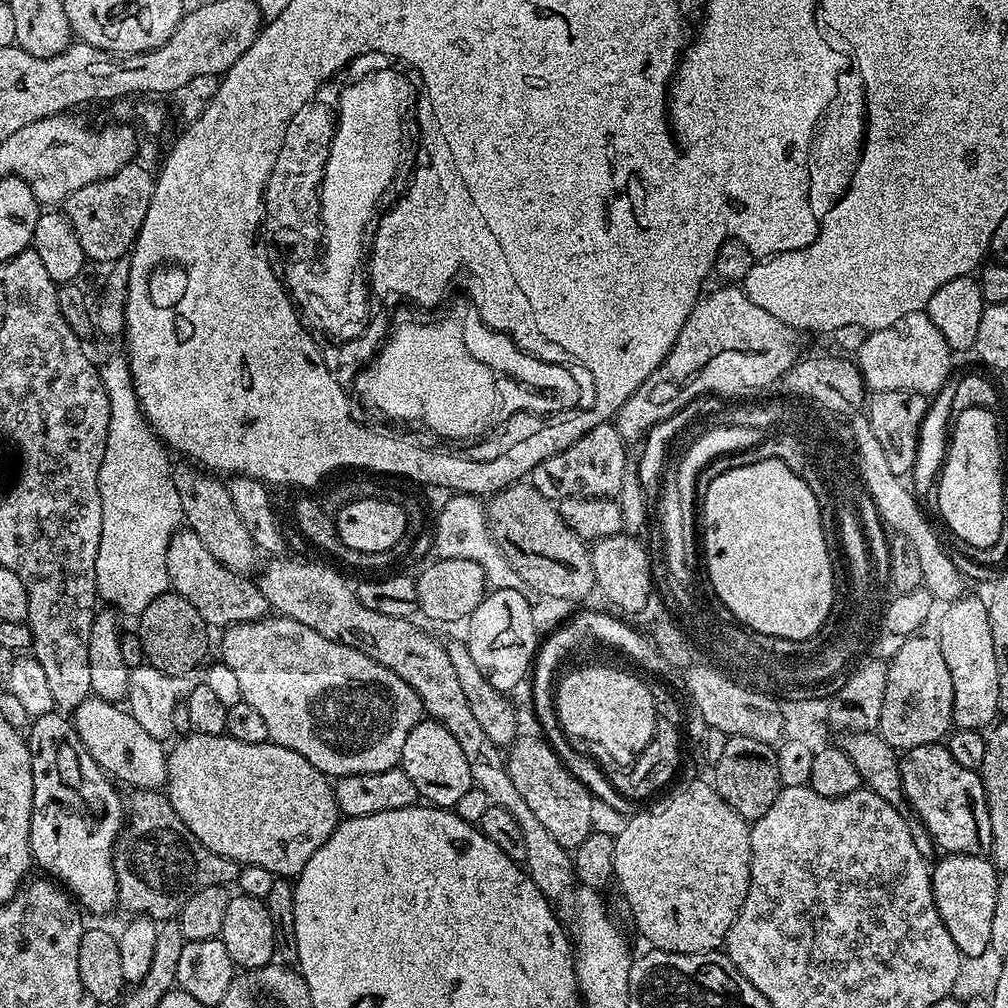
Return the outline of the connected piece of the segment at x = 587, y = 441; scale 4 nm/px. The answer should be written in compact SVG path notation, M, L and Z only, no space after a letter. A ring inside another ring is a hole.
M615 423L594 426L594 430L578 438L574 446L566 446L562 454L554 454L554 458L538 462L530 477L531 486L534 490L538 490L538 494L553 502L579 496L619 497L630 459L630 453L624 448L627 448L626 441L622 438L622 434L618 434Z

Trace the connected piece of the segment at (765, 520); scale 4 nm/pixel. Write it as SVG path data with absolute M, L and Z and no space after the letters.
M753 459L753 464L744 464L741 468L729 467L724 481L717 482L712 491L708 492L708 508L702 513L702 532L704 528L704 564L708 567L710 588L717 592L718 598L737 617L741 625L751 628L763 635L780 636L782 639L808 639L819 630L827 616L831 614L835 600L835 578L831 553L826 550L826 538L820 521L820 500L812 492L810 486L793 468L780 460Z

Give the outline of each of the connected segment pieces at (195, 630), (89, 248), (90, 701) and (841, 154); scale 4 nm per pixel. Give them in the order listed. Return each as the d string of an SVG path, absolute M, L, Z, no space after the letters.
M169 590L154 598L150 606L140 612L138 623L144 659L147 664L154 666L154 670L162 670L162 674L167 676L184 678L187 672L192 672L200 663L205 663L210 625L202 618L202 614L198 614L198 610L194 610L194 606L190 606L190 602L186 602L186 598L182 598L178 593Z
M133 162L113 176L90 182L90 186L82 186L82 190L74 190L74 194L68 196L62 211L74 226L89 261L97 260L107 265L125 259L131 253L142 230L142 222L146 222L146 210L150 210L155 185L153 173L148 173L140 162Z
M94 695L87 696L82 706L76 708L74 723L78 738L84 743L84 749L90 754L90 758L94 758L94 762L98 762L102 771L115 778L121 785L129 784L129 789L132 790L160 790L167 785L168 754L165 745L146 734L146 730L138 726L131 712L119 703Z
M840 90L816 127L808 156L810 206L819 218L823 218L851 186L864 150L865 135L866 105L863 95L859 91Z

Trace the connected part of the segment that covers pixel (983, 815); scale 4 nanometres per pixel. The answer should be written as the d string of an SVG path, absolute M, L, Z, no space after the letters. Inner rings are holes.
M943 743L909 748L900 760L900 777L907 807L913 808L915 819L926 826L932 843L944 854L988 856L991 850L990 813L986 790L979 771L954 762Z

